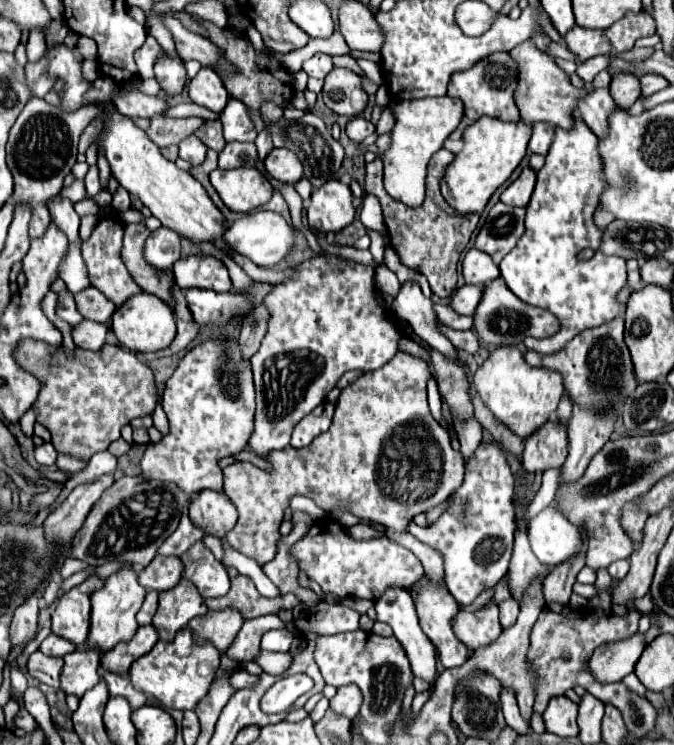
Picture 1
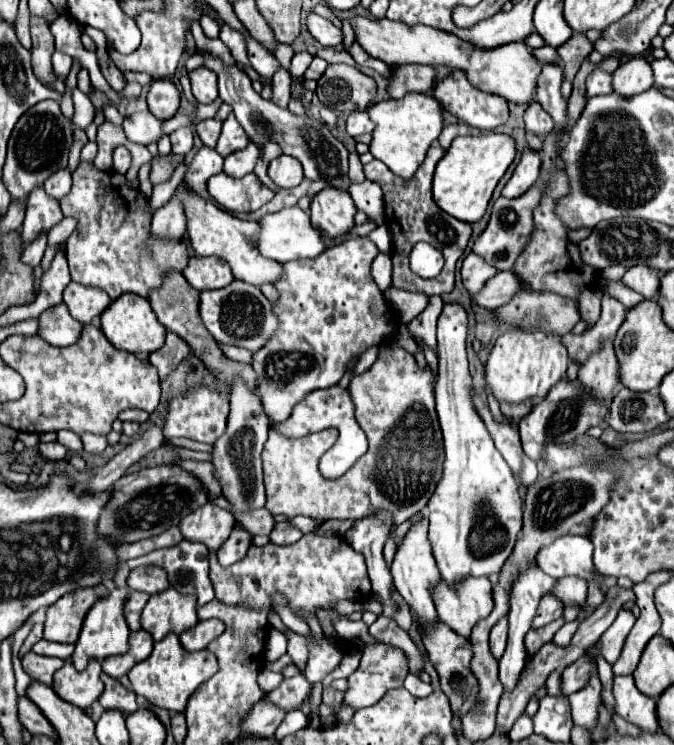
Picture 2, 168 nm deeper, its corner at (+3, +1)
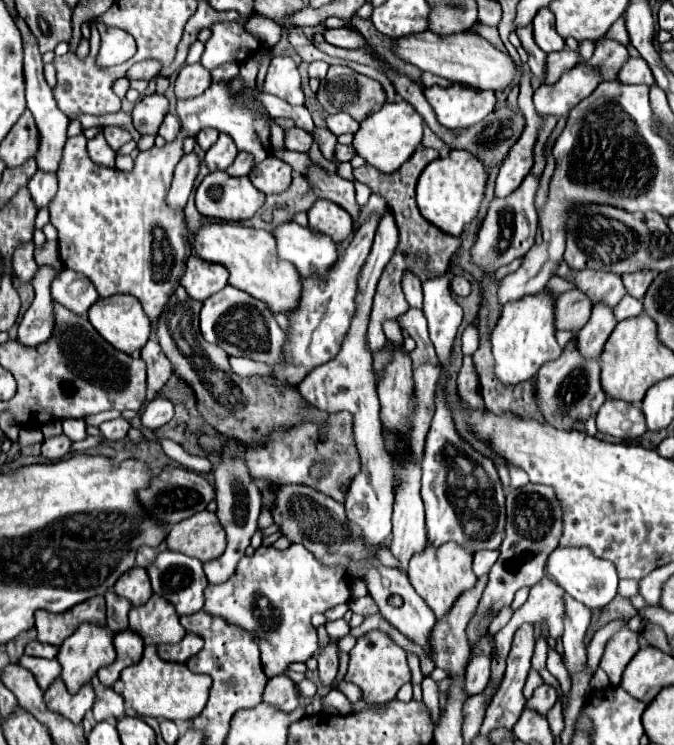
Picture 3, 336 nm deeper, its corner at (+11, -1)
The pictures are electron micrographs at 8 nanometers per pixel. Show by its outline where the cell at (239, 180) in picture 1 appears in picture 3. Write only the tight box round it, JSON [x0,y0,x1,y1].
[196,172,266,222]

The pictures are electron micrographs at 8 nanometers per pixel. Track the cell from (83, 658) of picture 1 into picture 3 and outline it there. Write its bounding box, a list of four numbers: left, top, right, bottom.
[44,680,94,724]

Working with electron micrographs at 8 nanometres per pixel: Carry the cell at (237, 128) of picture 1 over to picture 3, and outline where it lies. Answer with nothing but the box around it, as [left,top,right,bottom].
[204,134,238,172]

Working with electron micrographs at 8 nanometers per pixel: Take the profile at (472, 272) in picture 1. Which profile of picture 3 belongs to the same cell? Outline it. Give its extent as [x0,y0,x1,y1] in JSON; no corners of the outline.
[450,276,470,296]

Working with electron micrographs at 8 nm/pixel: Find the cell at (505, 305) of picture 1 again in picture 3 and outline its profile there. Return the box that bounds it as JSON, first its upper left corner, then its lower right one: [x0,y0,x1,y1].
[556,290,592,330]

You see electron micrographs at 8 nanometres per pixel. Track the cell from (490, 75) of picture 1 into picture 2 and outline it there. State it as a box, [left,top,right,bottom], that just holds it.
[434,70,508,130]

